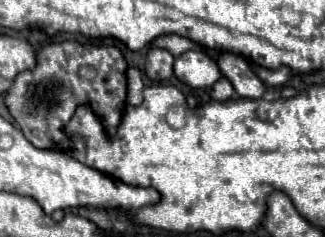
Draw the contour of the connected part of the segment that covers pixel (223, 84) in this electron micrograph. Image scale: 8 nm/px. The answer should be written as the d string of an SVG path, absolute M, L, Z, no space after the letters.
M220 78L212 88L210 88L210 98L216 102L226 102L230 98L230 82L226 78Z

